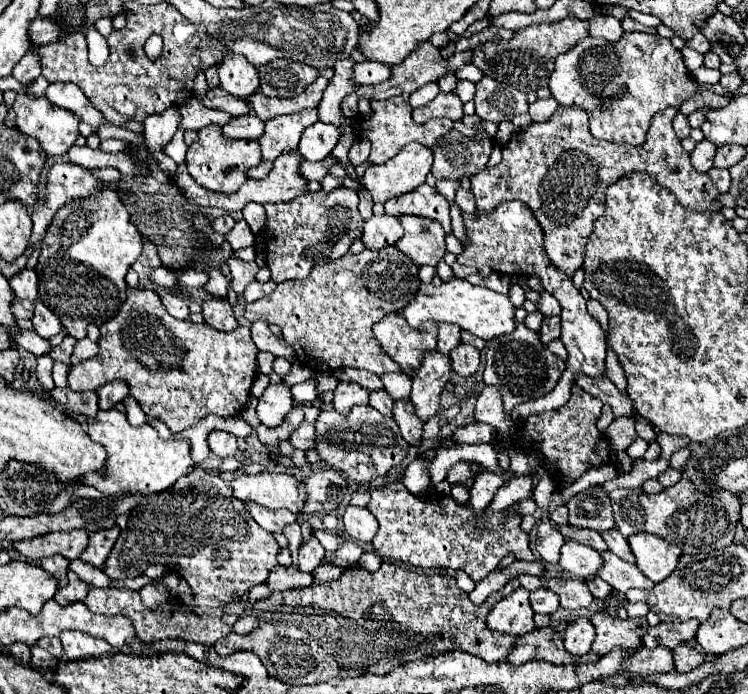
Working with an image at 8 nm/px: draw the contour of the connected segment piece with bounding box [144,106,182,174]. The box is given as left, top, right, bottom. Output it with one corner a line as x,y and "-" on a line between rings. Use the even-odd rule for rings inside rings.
170,106
164,112
148,116
144,120
146,148
150,150
152,158
158,160
158,166
164,174
174,174
176,172
176,162
170,156
164,154
164,146
172,140
180,122
182,122
182,116
180,116
178,106

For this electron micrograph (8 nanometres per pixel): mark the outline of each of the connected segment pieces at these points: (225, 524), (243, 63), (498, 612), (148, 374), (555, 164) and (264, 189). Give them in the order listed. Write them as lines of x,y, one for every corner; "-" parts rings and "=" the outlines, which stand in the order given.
194,466
194,472
182,476
170,490
142,498
136,510
130,512
128,526
120,532
102,570
112,580
126,580
142,574
152,564
162,564
190,584
196,596
196,616
190,614
190,606
184,606
182,602
168,602
158,610
150,610
142,604
138,592
128,588
90,588
84,602
98,614
128,616
134,622
136,632
142,634
142,642
182,638
214,646
216,640
232,632
230,626
220,620
222,604
230,602
234,592
244,596
252,586
266,582
270,568
278,564
278,550
280,546
274,536
252,520
246,506
234,498
232,488
228,488
226,482
218,474
=
226,52
224,60
218,64
220,88
238,98
248,98
256,92
258,78
256,68
242,56
234,52
=
518,588
510,596
502,598
488,614
488,624
492,626
492,630
508,634
532,632
536,626
528,596
530,592
526,588
=
128,288
128,302
110,322
100,326
100,334
98,354
74,366
68,374
68,386
72,390
98,390
104,382
126,380
130,386
130,396
140,402
146,416
162,420
172,432
182,432
192,424
198,424
208,414
236,416
248,404
250,386
256,378
258,354
258,348
250,336
250,328
240,326
232,332
220,332
210,324
176,320
164,310
158,294
152,290
=
558,106
558,110
548,122
542,122
542,124
534,122
526,130
512,134
508,144
502,148
502,162
498,166
478,172
472,178
472,192
476,196
476,212
478,214
490,212
498,202
504,202
504,200
522,200
524,204
528,204
544,230
544,238
546,238
544,246
546,246
546,254
550,262
558,266
560,270
564,270
566,276
572,276
584,262
584,246
594,230
594,222
604,214
604,208
606,208
606,200
604,200
606,188
632,172
644,172
652,176
656,184
666,188
670,194
674,194
678,204
686,210
718,212
722,208
718,202
718,190
714,188
710,176
704,176
690,166
690,158
682,150
680,140
676,138
672,130
672,120
676,114
678,114
676,108
666,108
654,114
646,142
634,148
626,144
610,144
604,140
596,140
590,134
586,110
=
290,150
284,152
280,158
276,158
274,168
270,170
270,174
262,180
246,180
238,192
232,194
216,194
216,198
192,198
198,206
216,206
222,208
226,212
240,212
246,202
260,202
260,204
268,204
268,202
290,202
296,200
298,196
308,192
308,180
300,174
300,164
304,162
302,154
298,150

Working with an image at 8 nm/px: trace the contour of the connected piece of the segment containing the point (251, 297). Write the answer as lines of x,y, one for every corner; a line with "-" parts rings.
254,280
254,282
244,290
244,300
246,300
246,302
256,302
256,300
272,294
274,288
276,288
276,284
274,284
272,280
266,282
266,284
260,284
260,282

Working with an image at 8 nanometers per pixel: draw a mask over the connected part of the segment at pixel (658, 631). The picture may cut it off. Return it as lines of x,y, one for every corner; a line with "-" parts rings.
686,620
686,622
660,622
654,628
648,628
646,638
642,638
642,642
648,648
656,648
656,646
666,646
666,648
674,648
682,642
690,642
696,636
700,622
698,620

